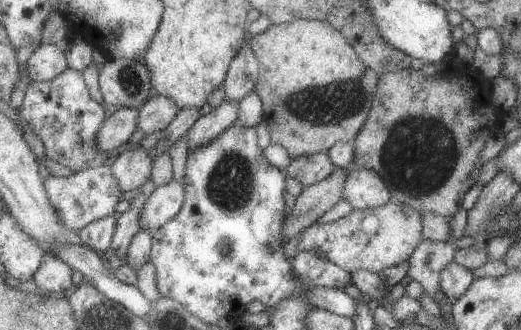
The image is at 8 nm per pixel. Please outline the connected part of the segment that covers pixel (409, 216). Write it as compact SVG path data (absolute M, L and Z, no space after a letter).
M391 201L377 209L353 209L334 222L314 223L302 233L298 249L321 254L349 273L353 270L378 272L386 267L406 266L423 240L422 215L411 206Z

